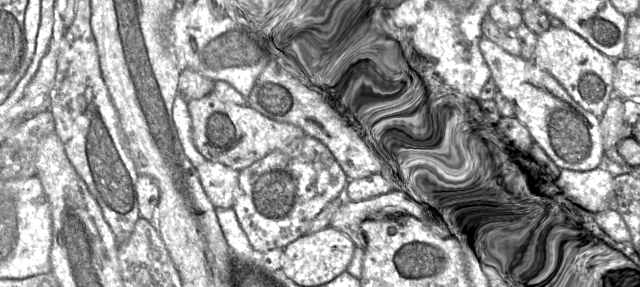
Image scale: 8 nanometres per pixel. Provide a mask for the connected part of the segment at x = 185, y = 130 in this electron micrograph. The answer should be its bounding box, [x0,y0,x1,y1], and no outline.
[173,94,206,168]

